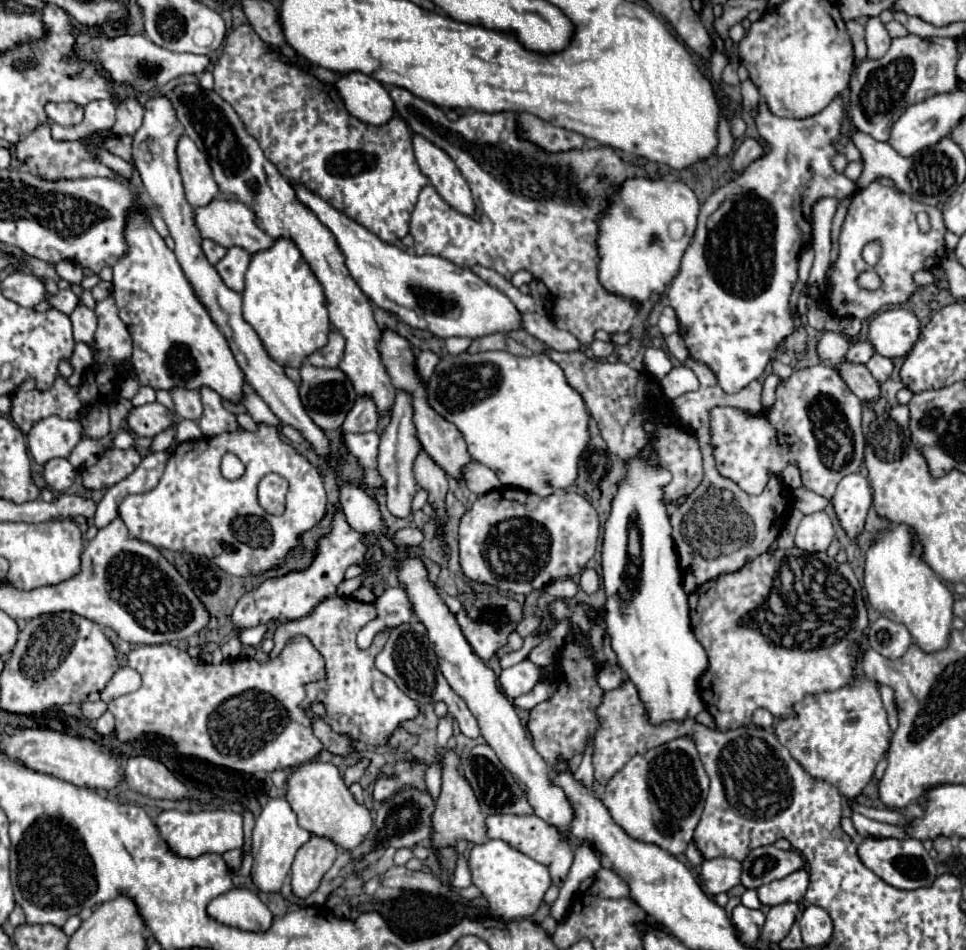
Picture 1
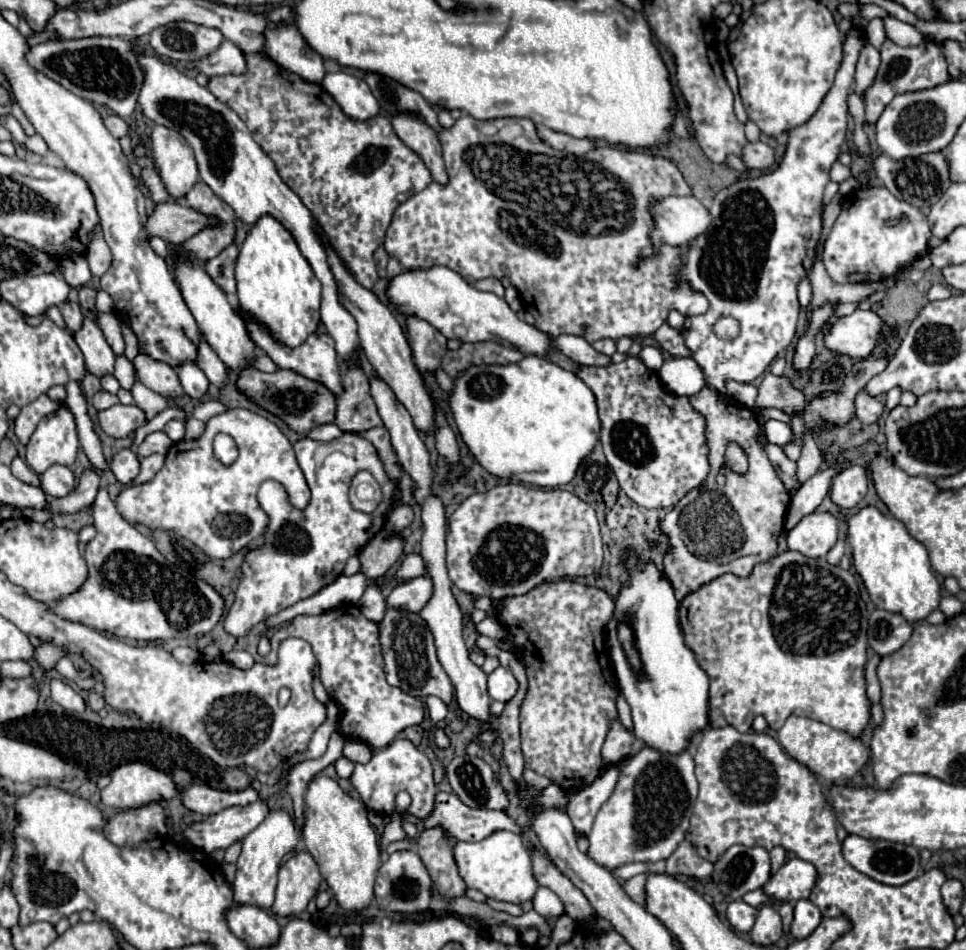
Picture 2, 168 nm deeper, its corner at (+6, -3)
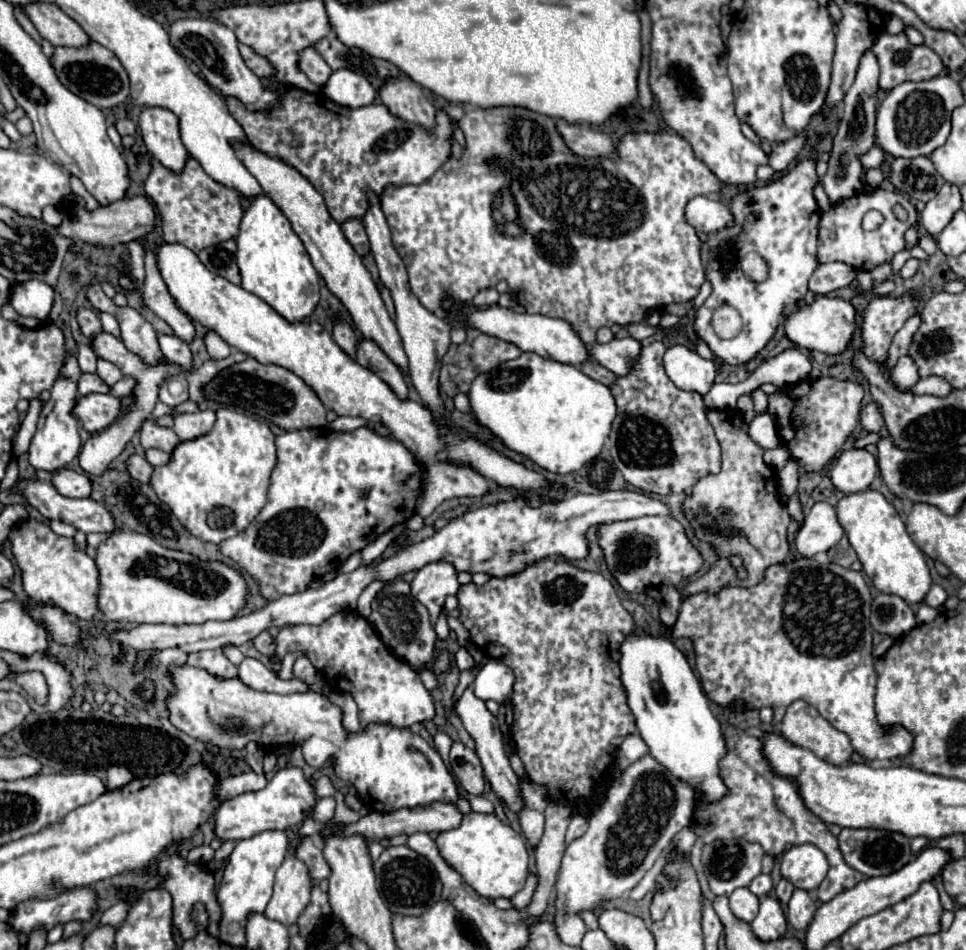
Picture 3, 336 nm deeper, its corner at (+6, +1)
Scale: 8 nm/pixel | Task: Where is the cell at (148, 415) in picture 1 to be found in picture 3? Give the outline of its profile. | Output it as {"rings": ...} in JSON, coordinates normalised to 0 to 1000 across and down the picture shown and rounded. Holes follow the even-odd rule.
{"rings":[[[90,415],[80,419],[76,436],[90,455],[109,453],[125,434],[125,423],[115,415]]]}

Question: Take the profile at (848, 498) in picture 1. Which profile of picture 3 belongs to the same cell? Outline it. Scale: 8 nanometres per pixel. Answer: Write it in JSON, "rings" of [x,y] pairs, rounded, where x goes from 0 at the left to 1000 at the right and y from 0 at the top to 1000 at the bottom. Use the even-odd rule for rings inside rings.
{"rings":[[[879,472],[866,480],[864,491],[860,495],[860,505],[873,520],[883,520],[898,516],[906,499],[908,484],[900,474]]]}

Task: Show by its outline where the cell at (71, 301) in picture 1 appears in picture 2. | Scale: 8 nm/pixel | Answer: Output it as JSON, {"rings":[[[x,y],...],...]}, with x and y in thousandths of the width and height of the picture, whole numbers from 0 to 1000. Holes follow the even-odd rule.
{"rings":[[[67,318],[63,320],[63,331],[65,331],[65,337],[67,337],[67,343],[71,347],[82,347],[84,345],[84,339],[86,339],[86,328],[84,328],[84,322],[80,318]]]}

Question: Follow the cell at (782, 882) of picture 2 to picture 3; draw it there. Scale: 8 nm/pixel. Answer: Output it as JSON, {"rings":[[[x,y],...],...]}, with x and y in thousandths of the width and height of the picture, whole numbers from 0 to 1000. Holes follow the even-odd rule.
{"rings":[[[842,888],[821,891],[811,899],[808,905],[808,920],[811,924],[819,926],[823,935],[842,937],[850,931],[858,916],[854,899]]]}

